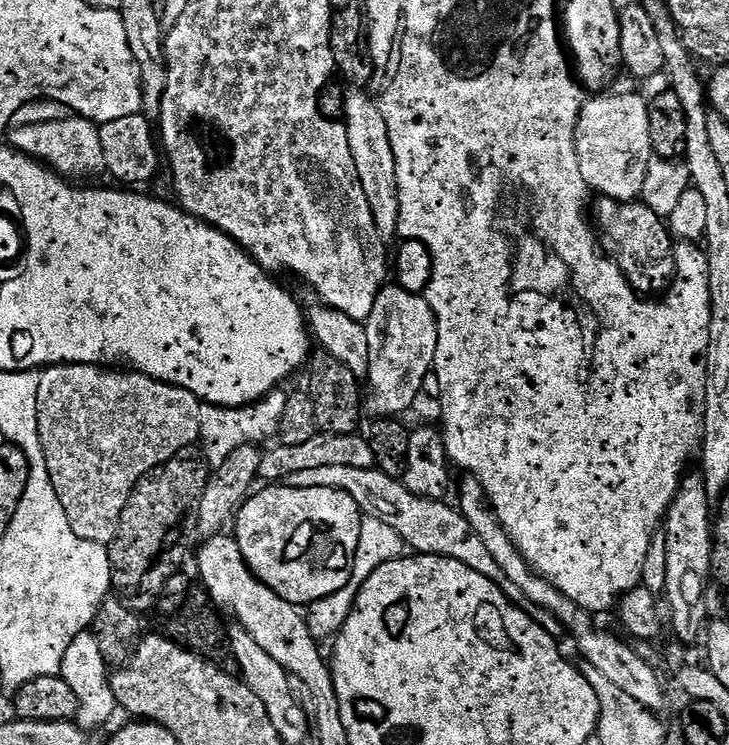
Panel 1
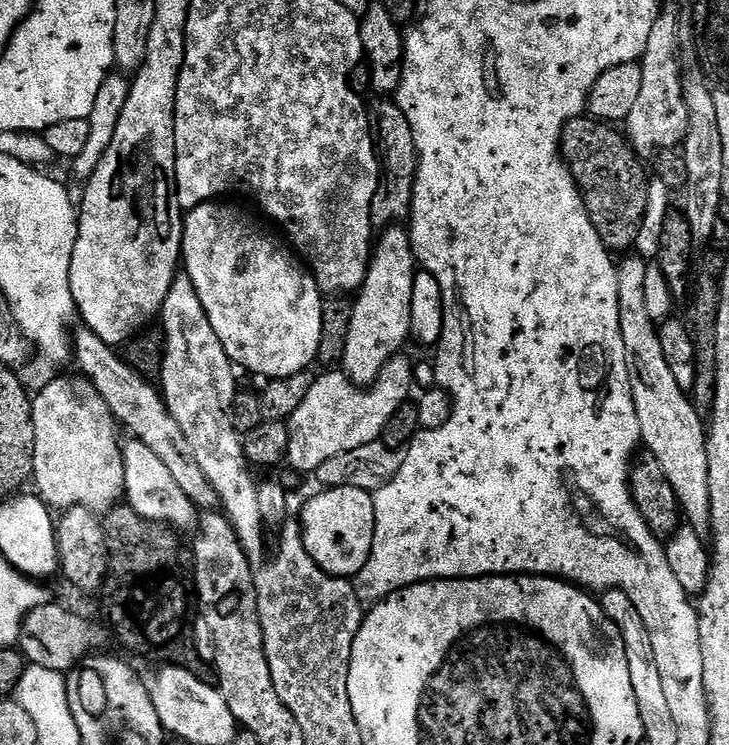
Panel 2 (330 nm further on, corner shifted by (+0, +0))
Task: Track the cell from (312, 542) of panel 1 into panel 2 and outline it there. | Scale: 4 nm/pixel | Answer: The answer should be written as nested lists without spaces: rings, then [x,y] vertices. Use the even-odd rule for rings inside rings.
[[[324,488],[298,517],[304,545],[323,572],[341,578],[354,578],[366,566],[374,542],[373,493],[357,488]]]

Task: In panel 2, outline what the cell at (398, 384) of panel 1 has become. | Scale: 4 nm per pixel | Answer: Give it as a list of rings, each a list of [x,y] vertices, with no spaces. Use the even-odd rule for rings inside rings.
[[[397,354],[386,362],[384,369],[378,374],[378,378],[367,386],[357,386],[340,370],[328,370],[325,376],[317,375],[310,386],[310,394],[306,394],[302,406],[294,410],[292,417],[286,422],[290,434],[290,446],[288,447],[287,467],[292,467],[296,472],[308,472],[314,474],[322,462],[329,458],[335,458],[337,454],[346,454],[350,450],[358,450],[358,446],[375,444],[384,435],[386,422],[390,422],[394,410],[398,406],[409,403],[412,392],[412,364],[404,357]]]

